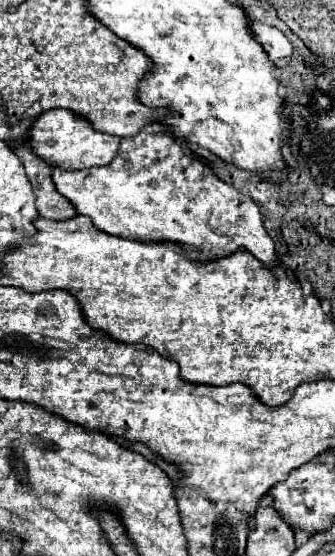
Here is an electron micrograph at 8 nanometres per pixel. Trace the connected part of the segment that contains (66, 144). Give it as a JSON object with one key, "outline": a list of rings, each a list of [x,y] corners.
{"outline":[[[48,109],[46,113],[42,113],[40,119],[32,123],[26,139],[40,159],[44,159],[50,167],[60,167],[64,171],[106,165],[116,157],[120,145],[118,137],[94,131],[94,127],[86,119],[80,119],[64,109]]]}

